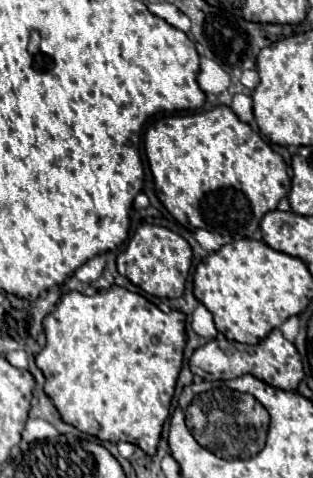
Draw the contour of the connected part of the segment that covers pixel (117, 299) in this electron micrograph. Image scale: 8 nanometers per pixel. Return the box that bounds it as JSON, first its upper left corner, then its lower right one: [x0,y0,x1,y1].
[35,285,187,455]

